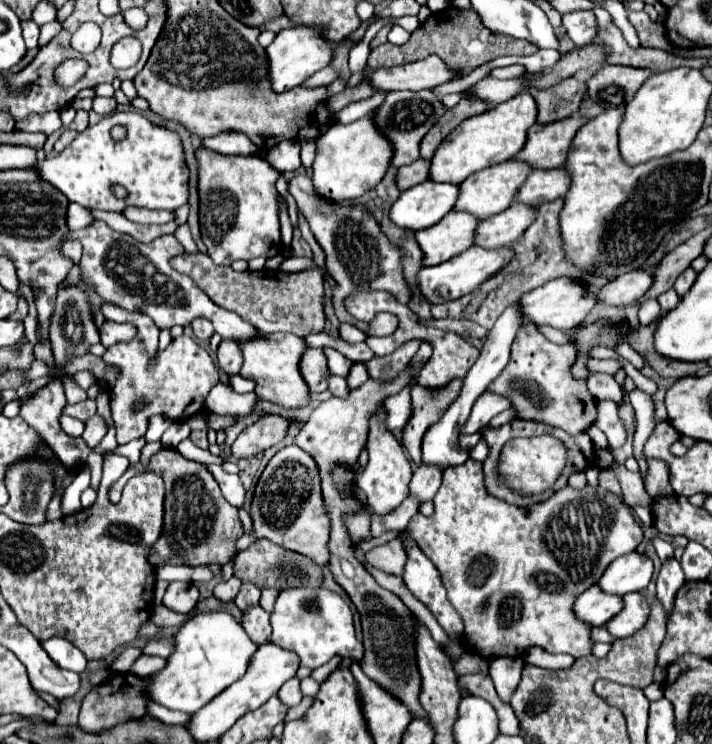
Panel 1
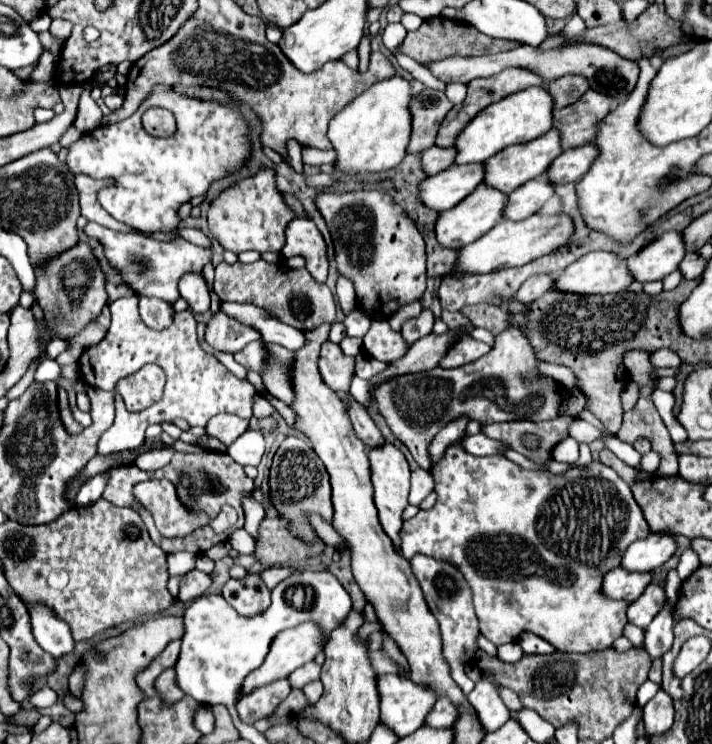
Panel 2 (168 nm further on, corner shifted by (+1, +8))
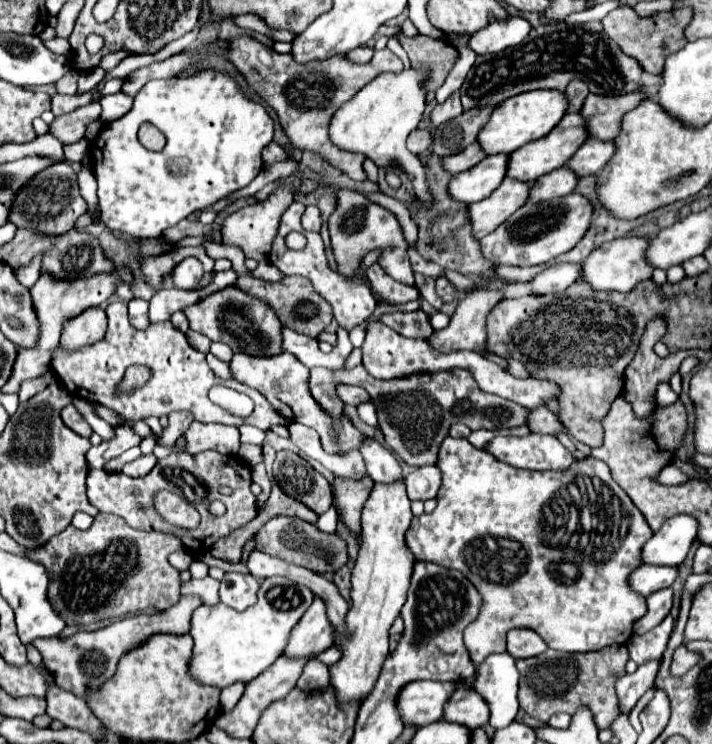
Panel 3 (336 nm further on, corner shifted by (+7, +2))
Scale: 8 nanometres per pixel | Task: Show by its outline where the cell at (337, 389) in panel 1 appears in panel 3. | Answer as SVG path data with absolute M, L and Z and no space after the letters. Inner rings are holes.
M366 437L366 441L362 441L362 445L360 445L360 453L364 457L366 471L372 477L372 481L392 483L402 477L396 457L384 445L380 445L376 439Z

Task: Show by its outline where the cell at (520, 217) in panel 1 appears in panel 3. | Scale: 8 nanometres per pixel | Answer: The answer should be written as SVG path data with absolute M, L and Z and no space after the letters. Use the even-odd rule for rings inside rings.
M560 167L554 169L542 177L538 177L534 181L534 185L530 187L530 199L532 201L550 201L554 197L564 197L566 193L570 193L576 187L578 177L574 173L570 173L570 169Z

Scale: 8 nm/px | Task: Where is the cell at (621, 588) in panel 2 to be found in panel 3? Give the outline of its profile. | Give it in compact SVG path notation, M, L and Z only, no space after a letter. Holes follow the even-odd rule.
M642 565L628 577L630 589L634 589L638 595L648 597L650 593L670 587L676 579L676 567L654 567L654 565Z

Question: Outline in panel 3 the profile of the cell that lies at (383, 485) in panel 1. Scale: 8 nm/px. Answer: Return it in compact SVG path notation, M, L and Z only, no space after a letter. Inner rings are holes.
M404 479L398 481L398 485L374 485L368 501L362 509L362 547L352 571L352 607L346 613L346 633L334 631L334 645L342 651L342 657L338 663L330 665L330 687L336 693L336 701L348 703L348 701L364 701L372 689L374 681L378 679L378 673L382 669L382 661L388 655L388 629L392 627L394 619L400 615L400 609L406 601L406 591L410 587L410 575L414 565L414 555L404 545L404 533L410 527L412 511L410 511L410 499L406 497L406 485Z

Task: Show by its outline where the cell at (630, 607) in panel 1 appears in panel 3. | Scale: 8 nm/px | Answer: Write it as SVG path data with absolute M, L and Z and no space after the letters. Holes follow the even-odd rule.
M662 589L658 593L652 593L648 599L648 609L646 609L646 615L640 617L636 623L634 623L634 633L636 635L644 635L646 631L650 631L652 627L656 627L670 611L672 607L672 589Z

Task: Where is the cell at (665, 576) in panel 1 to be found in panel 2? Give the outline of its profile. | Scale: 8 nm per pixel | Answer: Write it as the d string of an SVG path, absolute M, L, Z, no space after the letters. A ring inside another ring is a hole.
M668 605L660 611L660 615L648 625L646 629L646 639L644 639L644 649L650 655L650 659L660 659L666 651L670 651L674 635L672 635L674 619L668 611Z

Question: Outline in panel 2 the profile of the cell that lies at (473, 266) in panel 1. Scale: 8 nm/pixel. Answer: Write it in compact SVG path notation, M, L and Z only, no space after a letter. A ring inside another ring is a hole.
M534 213L528 219L522 221L510 221L502 219L496 227L492 227L486 235L476 239L474 243L462 247L458 251L456 267L450 275L460 277L462 273L490 273L502 267L520 267L524 263L530 263L538 257L544 257L556 249L560 249L564 243L570 241L574 233L574 223L568 215L540 215Z

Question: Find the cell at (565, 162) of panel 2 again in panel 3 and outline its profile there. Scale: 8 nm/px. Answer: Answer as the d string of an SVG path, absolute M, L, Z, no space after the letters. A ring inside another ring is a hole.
M588 139L566 163L568 169L572 169L578 177L596 175L602 171L606 161L614 153L614 141L596 141Z

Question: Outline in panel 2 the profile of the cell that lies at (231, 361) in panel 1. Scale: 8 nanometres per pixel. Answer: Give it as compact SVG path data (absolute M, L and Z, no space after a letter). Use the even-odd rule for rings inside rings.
M218 311L210 317L206 323L206 335L204 339L218 351L236 353L244 349L252 341L260 341L260 333L244 323L240 323L234 317L228 317L226 313Z

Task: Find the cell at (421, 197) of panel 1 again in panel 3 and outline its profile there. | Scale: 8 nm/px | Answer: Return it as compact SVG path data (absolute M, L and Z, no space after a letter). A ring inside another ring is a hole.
M492 155L482 159L474 169L458 173L448 183L448 195L460 203L476 203L492 193L506 175L508 155Z

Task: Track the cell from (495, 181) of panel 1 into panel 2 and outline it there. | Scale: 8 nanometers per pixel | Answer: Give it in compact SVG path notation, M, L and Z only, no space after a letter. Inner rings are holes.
M550 129L548 133L544 133L538 139L532 139L530 143L520 143L520 145L510 145L504 151L496 153L492 159L488 159L484 165L488 167L488 179L484 179L486 185L492 185L500 191L504 191L506 195L510 195L516 187L524 185L526 181L546 173L546 169L552 165L552 161L562 153L562 145L560 145L560 131L558 129Z

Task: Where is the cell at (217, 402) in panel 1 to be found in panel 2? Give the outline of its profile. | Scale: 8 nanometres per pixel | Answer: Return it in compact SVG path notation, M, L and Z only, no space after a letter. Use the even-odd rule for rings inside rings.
M256 395L256 399L254 399L254 415L258 419L270 417L270 415L274 415L274 407L262 395Z

